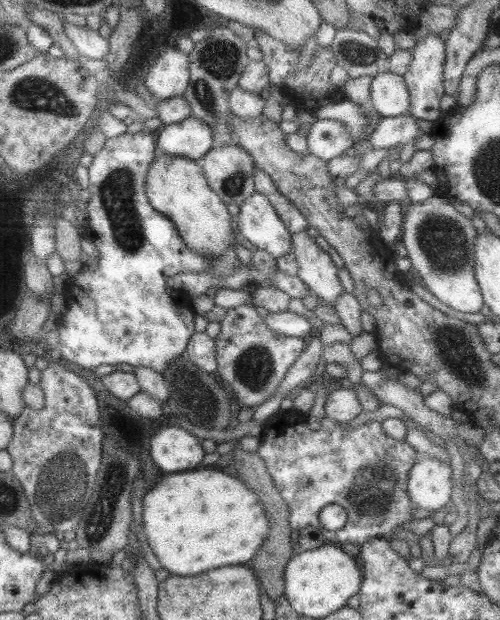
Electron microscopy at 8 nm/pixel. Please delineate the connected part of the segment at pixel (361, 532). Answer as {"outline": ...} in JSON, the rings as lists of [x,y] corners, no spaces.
{"outline":[[[290,410],[288,412],[278,411],[271,417],[264,420],[262,423],[263,431],[255,453],[264,462],[264,465],[266,466],[269,476],[272,478],[275,488],[278,490],[278,493],[281,495],[282,500],[288,508],[288,525],[290,526],[290,530],[300,531],[306,526],[319,527],[320,524],[318,521],[318,514],[321,508],[323,508],[323,506],[326,504],[339,504],[339,506],[342,506],[346,512],[345,524],[339,530],[331,532],[330,530],[322,529],[322,535],[327,538],[327,540],[331,540],[331,542],[334,544],[351,542],[351,544],[362,545],[363,542],[370,538],[386,538],[387,536],[391,536],[393,532],[397,532],[398,529],[401,530],[401,524],[414,519],[412,518],[410,512],[415,508],[407,496],[406,482],[408,479],[409,469],[413,466],[413,464],[415,464],[415,461],[419,459],[419,455],[404,440],[398,441],[394,438],[389,438],[381,430],[380,422],[367,421],[365,424],[359,425],[355,429],[343,429],[343,427],[341,427],[343,423],[335,422],[333,419],[329,419],[327,416],[325,416],[323,419],[321,419],[320,429],[312,430],[307,427],[306,415],[301,415],[296,411]]]}

